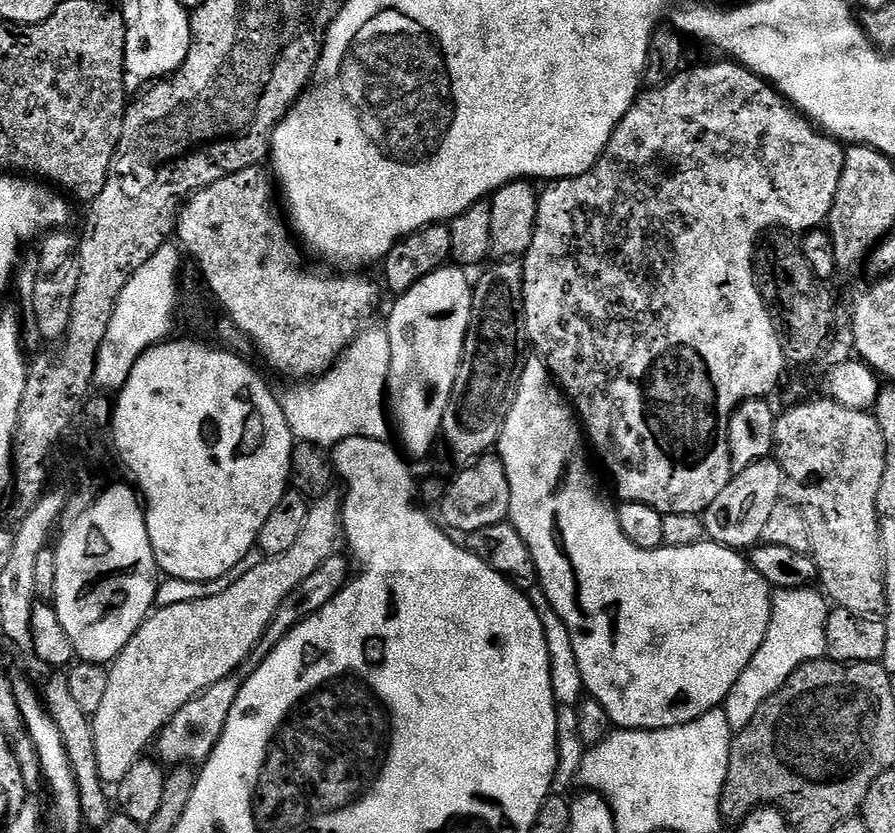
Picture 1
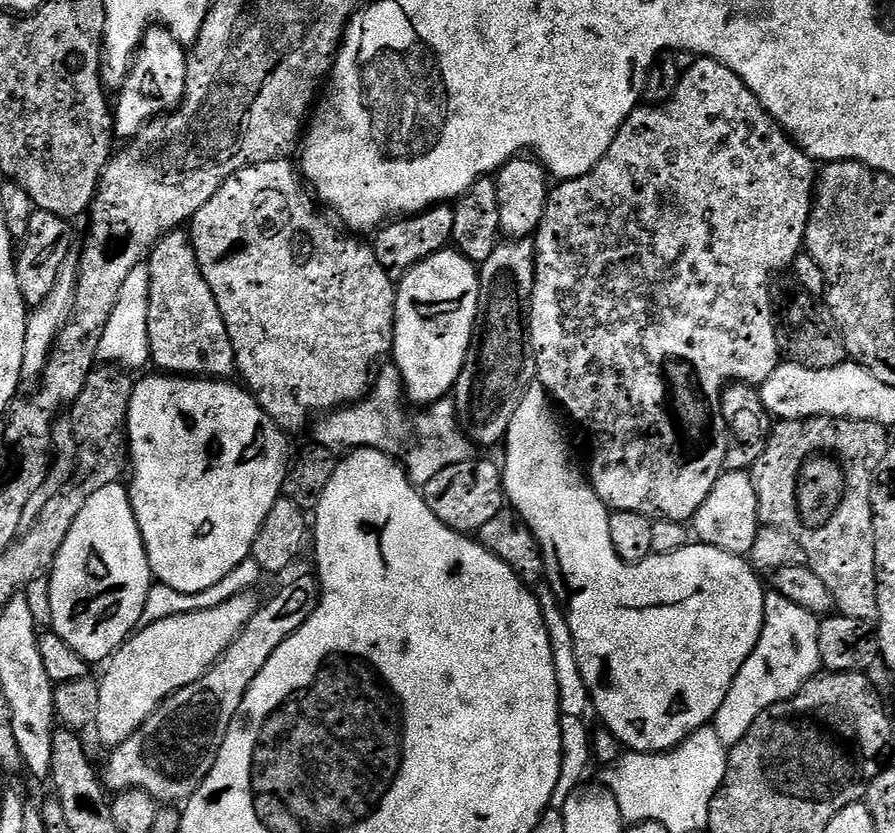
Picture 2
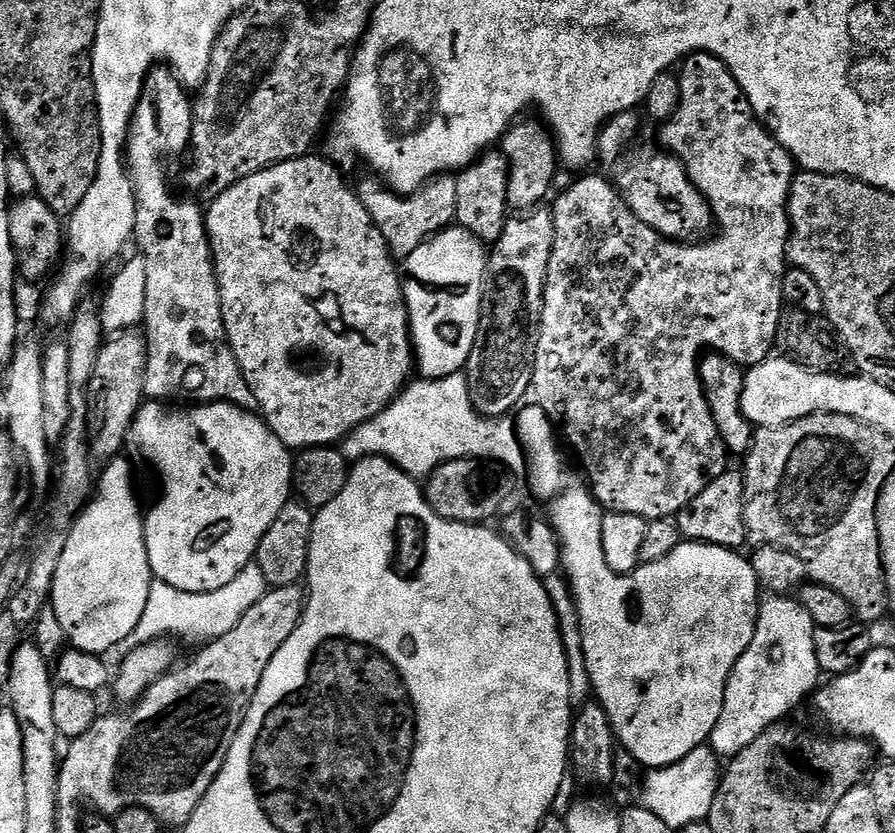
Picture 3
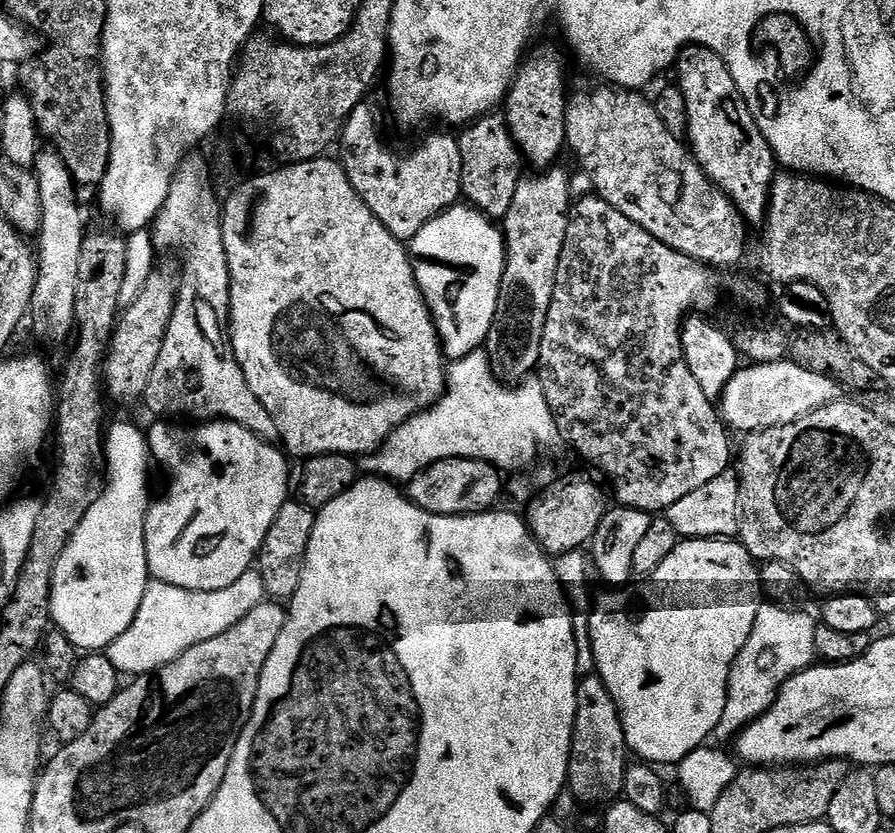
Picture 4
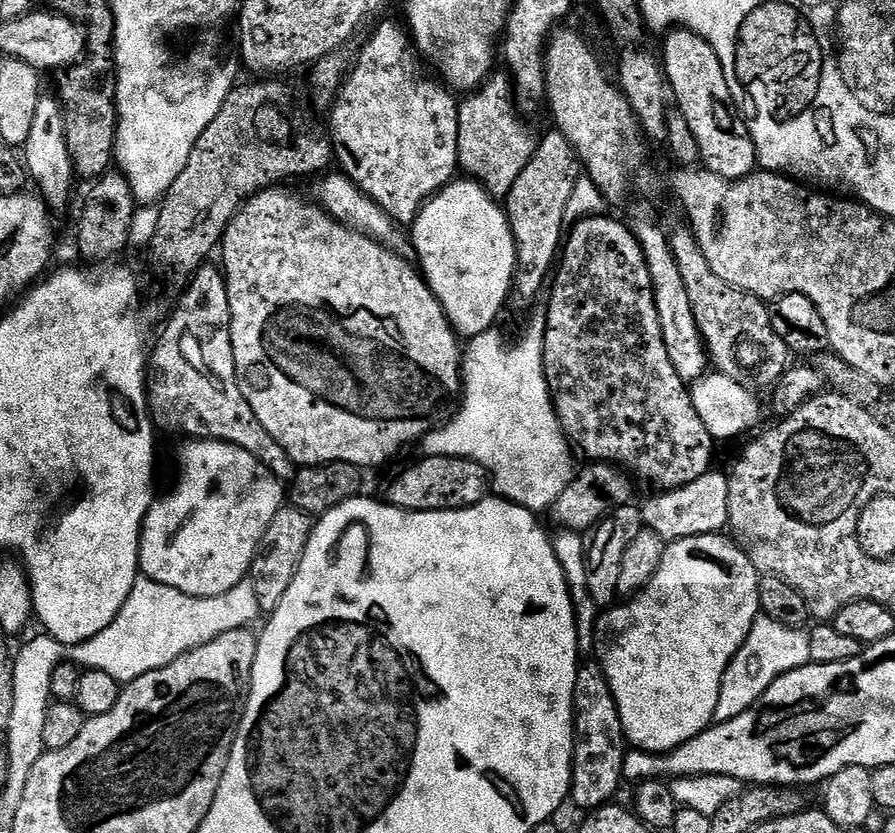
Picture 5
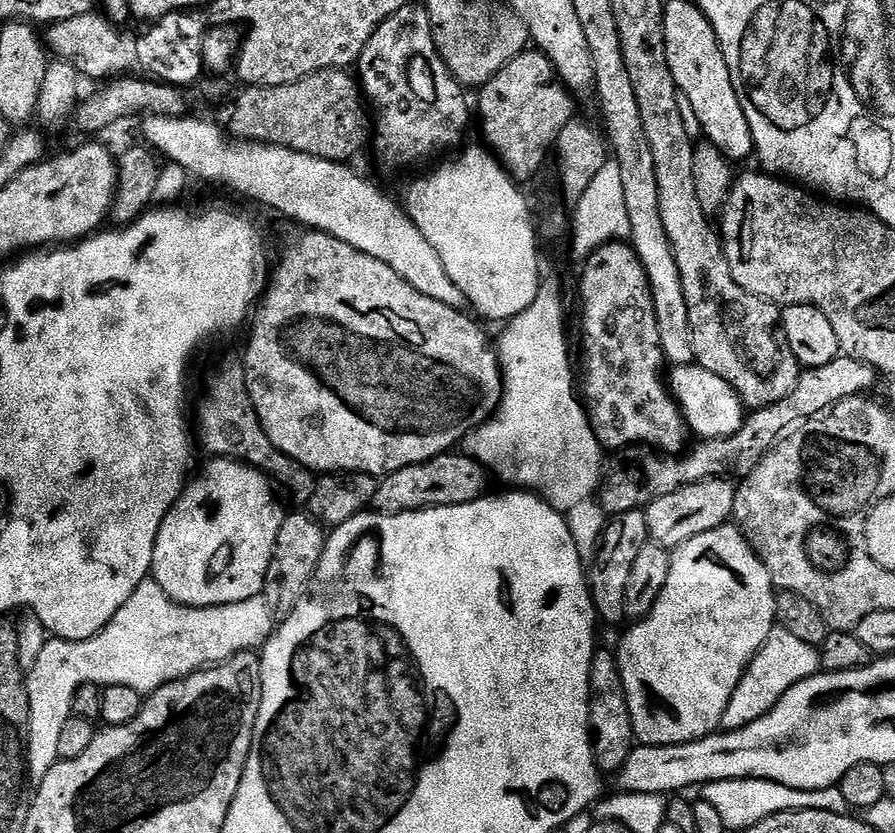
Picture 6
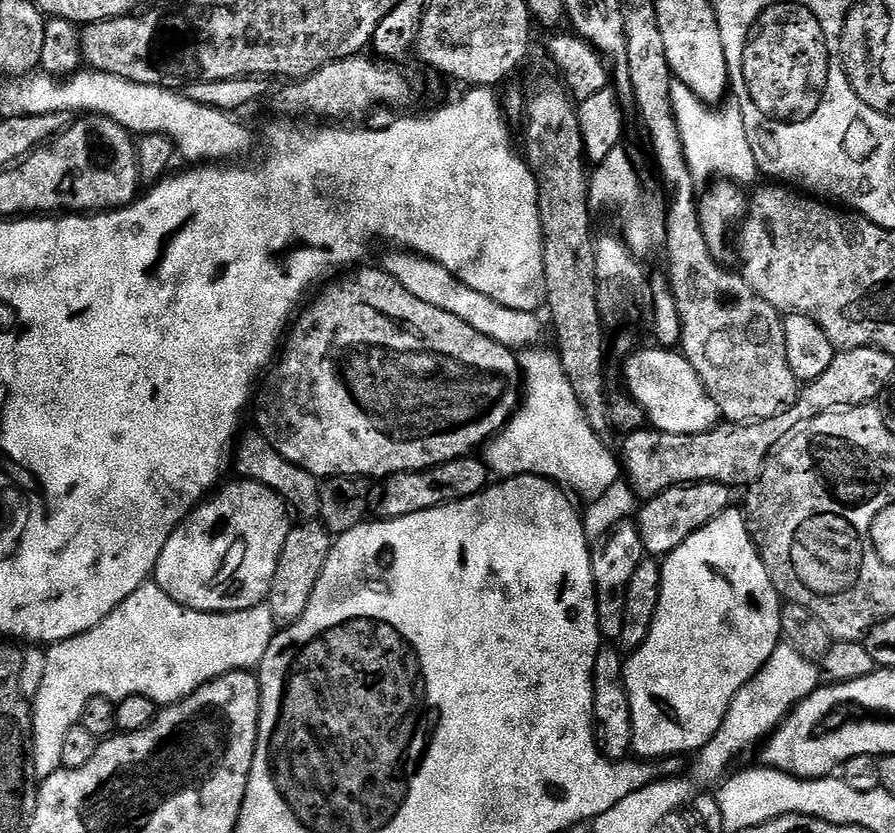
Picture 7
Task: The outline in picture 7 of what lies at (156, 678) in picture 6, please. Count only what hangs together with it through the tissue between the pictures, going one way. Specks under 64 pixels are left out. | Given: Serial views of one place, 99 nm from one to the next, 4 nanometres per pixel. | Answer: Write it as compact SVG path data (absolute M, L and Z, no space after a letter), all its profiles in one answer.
M146 582L142 586L138 586L138 590L134 590L134 594L130 594L130 598L122 601L102 622L98 622L98 626L94 626L88 632L78 634L74 638L64 640L60 644L51 645L47 649L46 674L42 677L42 688L38 690L35 701L31 705L32 746L30 755L32 757L32 768L34 769L35 775L43 778L60 771L60 763L62 762L62 738L66 734L66 730L70 730L70 726L80 723L80 715L90 698L105 696L107 700L119 702L125 700L128 696L145 696L153 700L158 706L177 704L179 700L185 700L190 693L198 690L206 682L210 682L219 676L224 676L227 672L246 672L259 669L262 658L266 654L270 642L275 638L277 631L278 625L276 619L272 611L268 609L267 603L254 606L250 610L238 610L237 612L199 612L193 608L184 608L178 602L174 602L174 598L170 598L170 594L166 594L154 582Z

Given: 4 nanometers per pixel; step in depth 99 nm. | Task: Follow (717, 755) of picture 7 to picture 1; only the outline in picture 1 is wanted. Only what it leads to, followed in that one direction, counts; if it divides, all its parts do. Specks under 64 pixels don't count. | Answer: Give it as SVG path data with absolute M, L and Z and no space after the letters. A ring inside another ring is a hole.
M815 587L786 590L778 588L772 594L772 617L766 638L758 646L758 654L750 658L750 666L742 670L738 682L730 690L722 705L726 722L730 722L733 733L748 728L758 714L758 710L781 686L788 681L790 674L811 660L825 659L826 622L830 611L829 601L823 591ZM816 591L816 592L815 592Z

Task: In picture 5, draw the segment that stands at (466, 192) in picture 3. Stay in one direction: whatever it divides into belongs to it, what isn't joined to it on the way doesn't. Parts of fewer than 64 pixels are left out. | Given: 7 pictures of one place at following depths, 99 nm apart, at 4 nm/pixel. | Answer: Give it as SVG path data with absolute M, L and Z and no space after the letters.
M489 75L488 79L471 94L463 97L460 105L460 130L458 132L458 152L460 168L471 179L483 184L493 197L507 197L509 190L518 182L518 176L534 158L538 136L520 117L516 109L518 92L511 75Z

